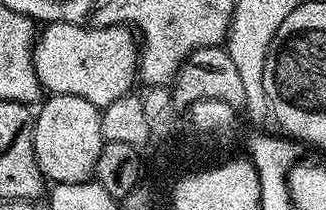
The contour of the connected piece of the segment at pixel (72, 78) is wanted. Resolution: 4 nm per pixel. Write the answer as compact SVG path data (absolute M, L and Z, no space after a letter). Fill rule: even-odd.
M50 22L44 27L45 30L36 35L35 45L33 48L33 70L37 73L37 79L41 81L42 87L50 95L54 94L70 94L71 96L83 96L83 100L87 100L91 104L95 104L98 108L104 108L107 104L115 104L115 100L119 100L119 96L130 93L134 89L133 81L138 81L139 75L137 72L137 60L139 57L139 42L135 37L134 31L128 26L115 26L112 24L106 24L106 26L98 25L94 28L92 25L86 24L84 26L76 26L70 22Z

